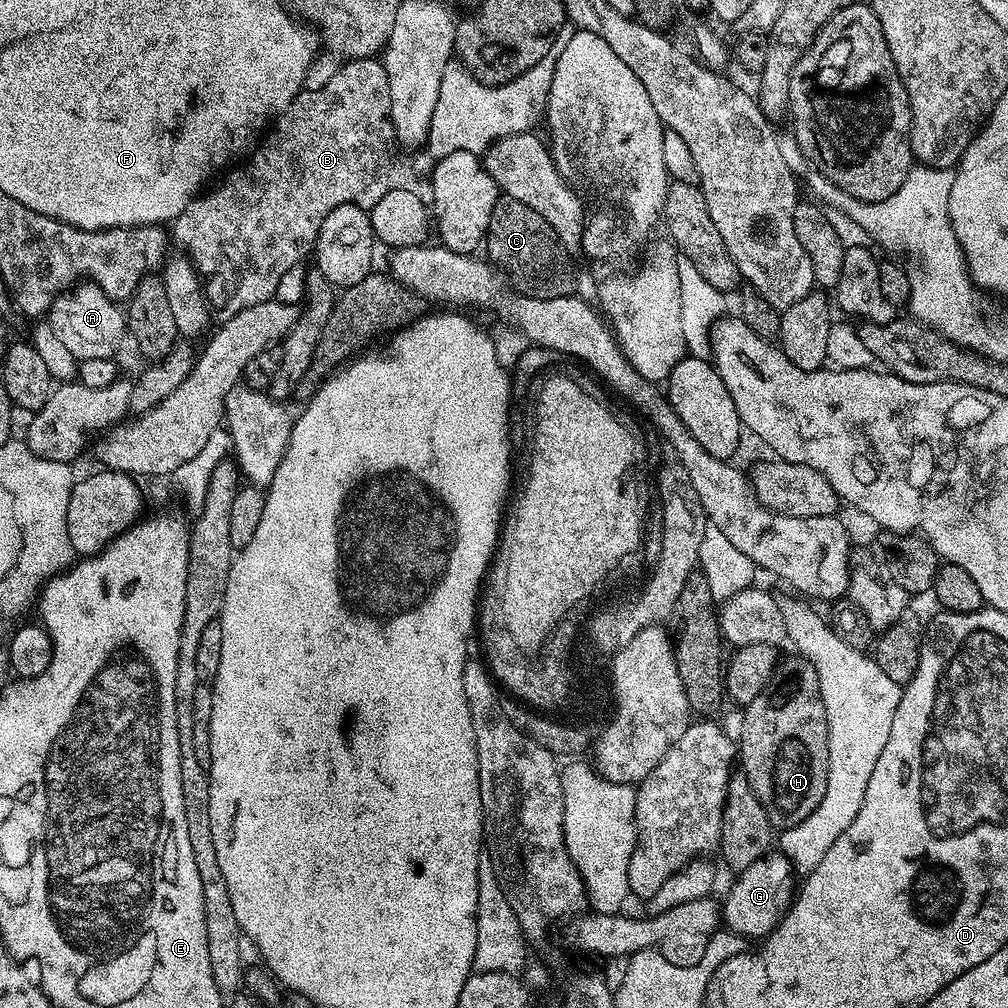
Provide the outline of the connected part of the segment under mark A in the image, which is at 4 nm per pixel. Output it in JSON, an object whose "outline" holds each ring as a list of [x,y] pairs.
{"outline":[[[91,282],[77,283],[57,295],[46,313],[46,323],[77,361],[111,357],[120,339],[126,336],[125,309],[117,301],[111,300],[99,285]]]}

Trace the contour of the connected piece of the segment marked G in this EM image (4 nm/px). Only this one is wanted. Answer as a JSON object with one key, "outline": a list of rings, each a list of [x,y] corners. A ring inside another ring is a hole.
{"outline":[[[769,854],[755,860],[749,868],[743,869],[732,884],[724,904],[722,900],[722,920],[726,928],[747,938],[767,937],[780,923],[794,900],[792,876],[794,869],[791,860],[783,854]]]}

